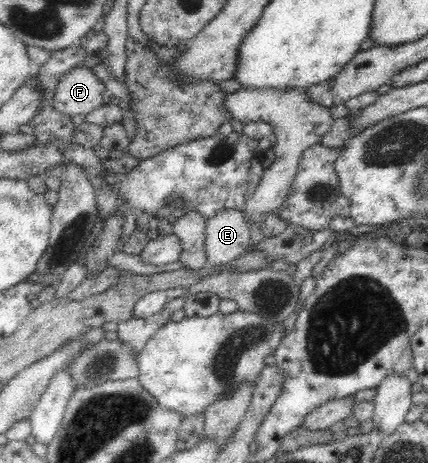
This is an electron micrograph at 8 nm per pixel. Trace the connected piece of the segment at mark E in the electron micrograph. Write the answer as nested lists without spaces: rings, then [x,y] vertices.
[[[222,210],[206,222],[206,262],[210,266],[224,265],[249,250],[249,225],[243,211]]]

